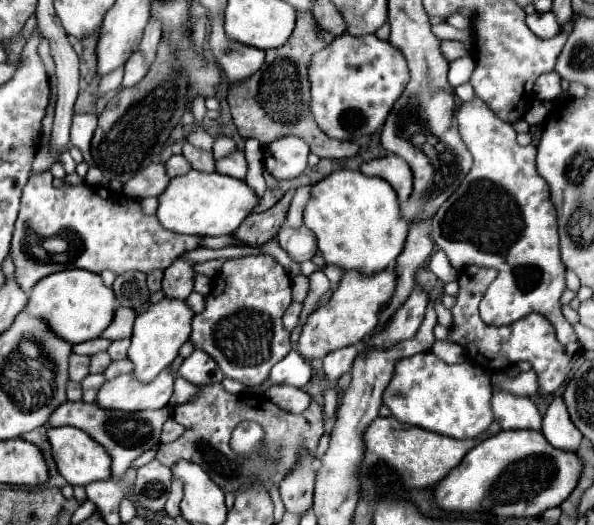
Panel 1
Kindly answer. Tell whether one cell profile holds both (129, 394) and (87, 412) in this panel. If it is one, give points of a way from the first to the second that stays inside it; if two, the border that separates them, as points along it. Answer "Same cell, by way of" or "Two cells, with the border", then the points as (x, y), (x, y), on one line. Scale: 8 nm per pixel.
Two cells, with the border (96, 402), (98, 405), (108, 409), (133, 412), (146, 409), (162, 409), (162, 407), (169, 404)

